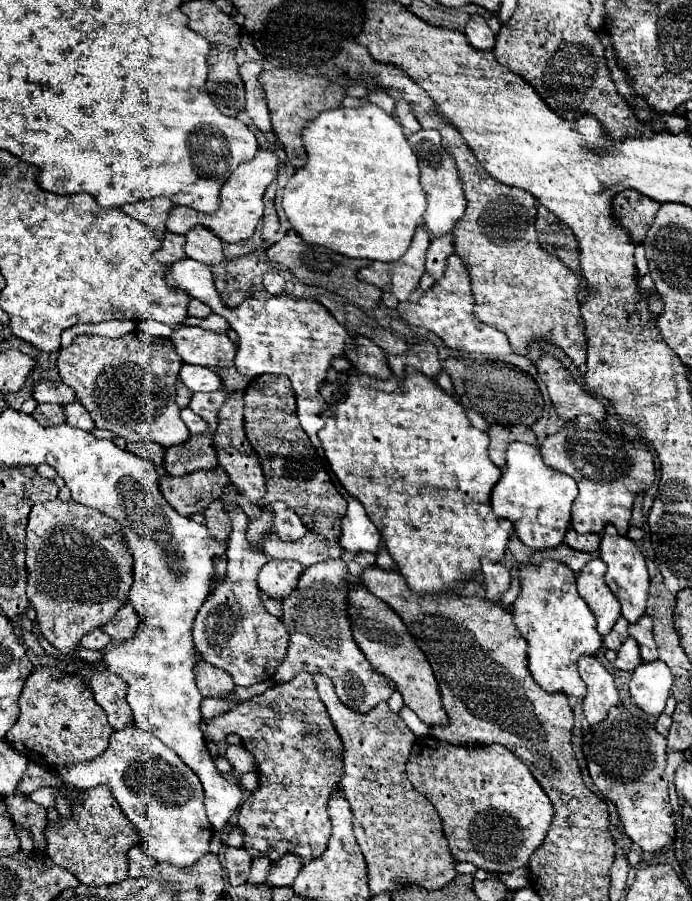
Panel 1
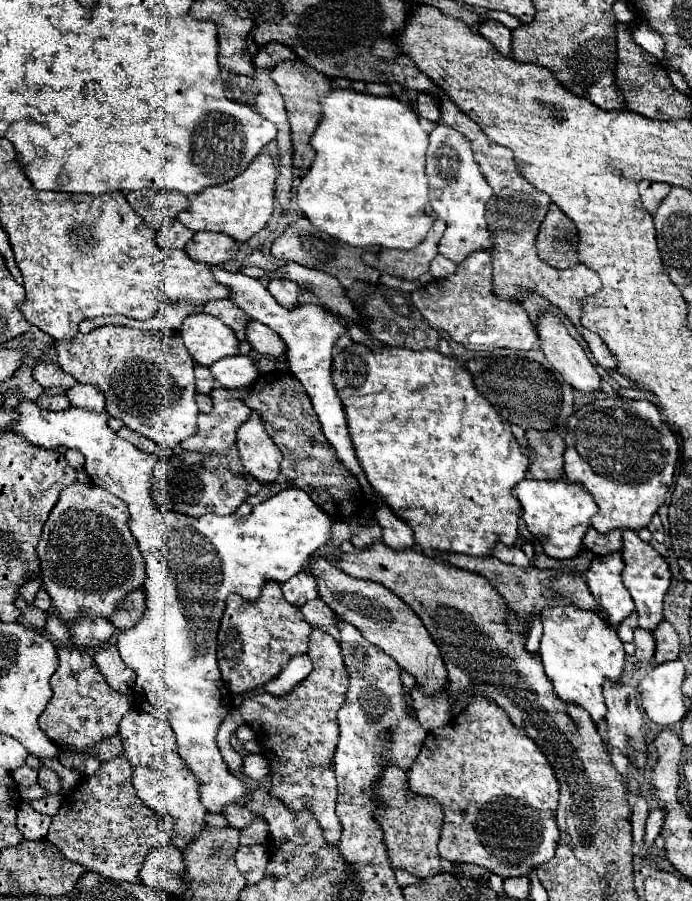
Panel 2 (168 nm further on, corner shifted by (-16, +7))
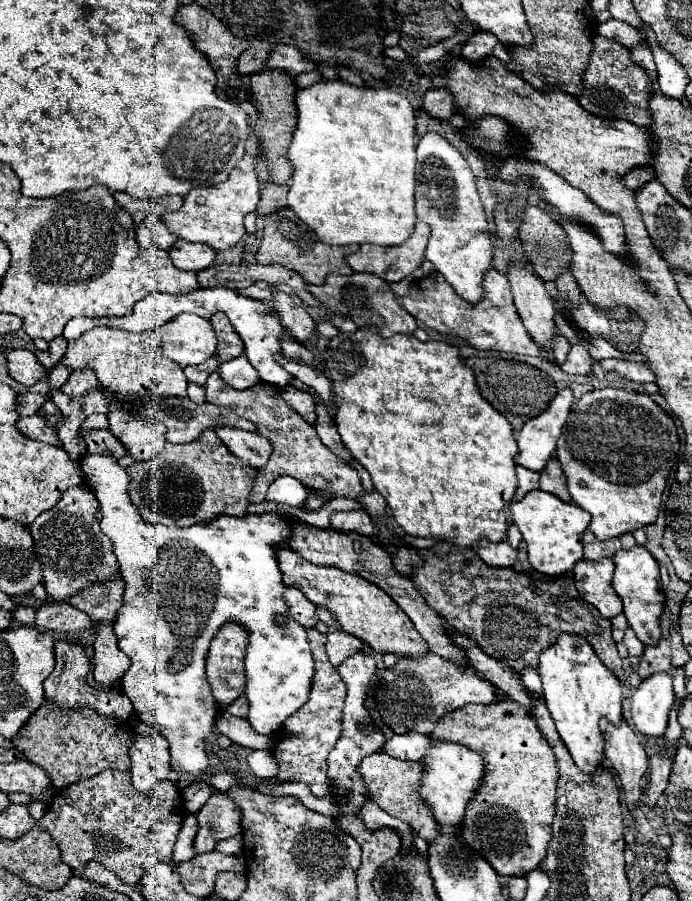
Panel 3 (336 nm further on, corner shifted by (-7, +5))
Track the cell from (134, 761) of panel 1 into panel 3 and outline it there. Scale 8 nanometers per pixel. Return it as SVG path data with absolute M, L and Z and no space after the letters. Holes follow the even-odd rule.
M133 733L131 743L131 785L139 793L149 793L157 783L169 779L169 741L159 735L139 735Z

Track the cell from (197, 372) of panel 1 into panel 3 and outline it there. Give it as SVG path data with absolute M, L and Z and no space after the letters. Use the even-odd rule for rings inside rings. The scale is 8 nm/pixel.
M239 355L235 359L221 363L217 371L219 371L219 377L233 389L247 389L261 381L245 355Z

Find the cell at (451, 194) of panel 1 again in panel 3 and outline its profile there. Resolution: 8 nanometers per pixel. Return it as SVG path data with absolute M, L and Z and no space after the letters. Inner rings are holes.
M427 133L417 143L415 199L417 219L425 221L431 227L425 257L441 275L445 275L445 279L463 299L471 303L479 301L479 297L483 295L481 279L483 273L491 267L493 259L487 217L467 161L445 137L437 133Z

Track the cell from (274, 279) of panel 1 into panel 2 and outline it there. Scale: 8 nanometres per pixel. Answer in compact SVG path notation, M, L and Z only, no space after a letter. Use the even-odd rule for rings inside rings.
M274 279L268 285L268 291L274 295L274 299L288 309L298 307L298 285L288 279Z

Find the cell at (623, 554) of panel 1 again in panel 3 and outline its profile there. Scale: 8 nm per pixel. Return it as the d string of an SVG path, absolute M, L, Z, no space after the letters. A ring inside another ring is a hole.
M633 547L629 551L619 549L613 557L615 561L615 575L613 575L613 589L617 595L623 599L623 613L629 621L629 627L637 633L637 637L645 645L657 645L661 637L661 627L659 627L659 615L663 611L665 603L665 593L661 591L661 573L659 573L659 563L655 557L645 549L645 547Z

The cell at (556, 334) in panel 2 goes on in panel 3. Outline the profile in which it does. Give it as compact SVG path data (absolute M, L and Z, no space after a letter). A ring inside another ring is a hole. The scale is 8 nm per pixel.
M519 263L511 265L507 279L527 333L545 353L553 353L553 341L557 333L553 323L555 301L545 283L533 273L531 267L523 267Z

